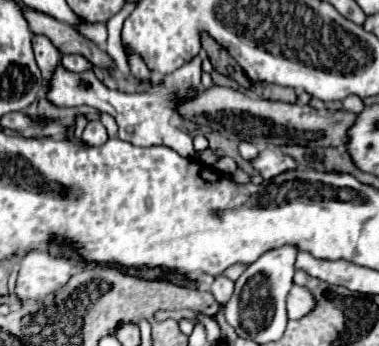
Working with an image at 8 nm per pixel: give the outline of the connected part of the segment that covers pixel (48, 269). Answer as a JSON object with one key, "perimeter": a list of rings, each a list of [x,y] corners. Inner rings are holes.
{"perimeter":[[[30,251],[20,261],[16,295],[20,301],[38,301],[54,293],[70,279],[72,265],[68,259],[56,259],[42,251]]]}

